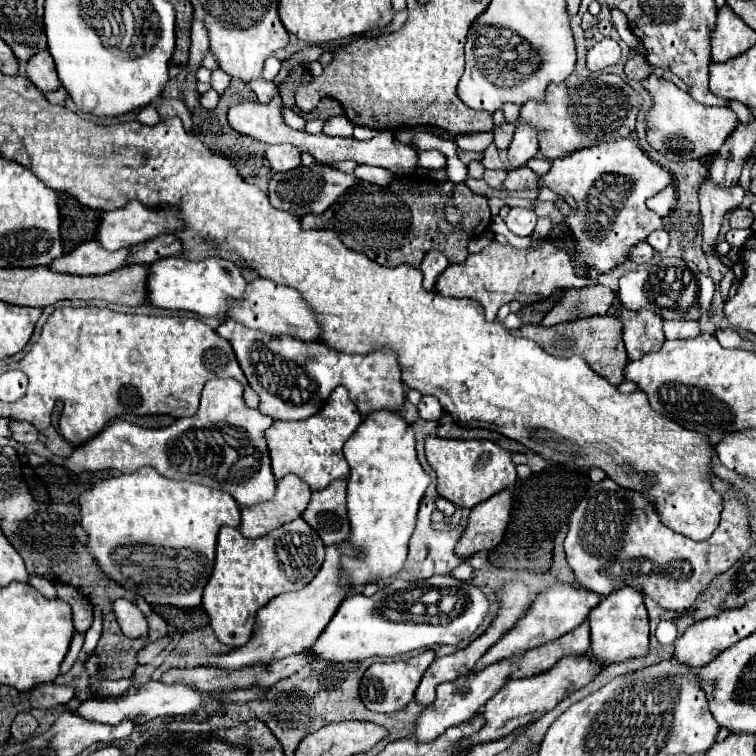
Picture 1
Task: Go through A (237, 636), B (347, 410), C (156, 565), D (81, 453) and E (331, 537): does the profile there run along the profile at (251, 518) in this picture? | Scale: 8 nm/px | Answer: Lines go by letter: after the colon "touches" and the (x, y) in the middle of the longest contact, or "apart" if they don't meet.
A: touches (269, 532)
B: touches (298, 478)
C: touches (240, 518)
D: touches (265, 500)
E: touches (307, 505)

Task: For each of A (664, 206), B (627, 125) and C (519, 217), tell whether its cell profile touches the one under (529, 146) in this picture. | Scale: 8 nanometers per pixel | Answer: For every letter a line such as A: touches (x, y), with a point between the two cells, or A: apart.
A: apart
B: touches (528, 124)
C: apart

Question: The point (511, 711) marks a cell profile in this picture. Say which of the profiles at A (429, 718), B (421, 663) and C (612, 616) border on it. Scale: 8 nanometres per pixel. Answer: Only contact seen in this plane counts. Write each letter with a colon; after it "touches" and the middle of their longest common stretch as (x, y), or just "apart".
A: touches (494, 694)
B: apart
C: touches (595, 660)

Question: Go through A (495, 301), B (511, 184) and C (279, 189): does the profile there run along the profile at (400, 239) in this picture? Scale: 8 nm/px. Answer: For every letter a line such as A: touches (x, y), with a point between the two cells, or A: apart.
A: touches (460, 262)
B: apart
C: touches (331, 204)

